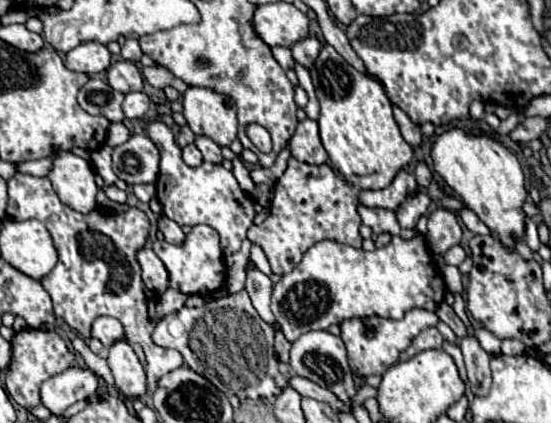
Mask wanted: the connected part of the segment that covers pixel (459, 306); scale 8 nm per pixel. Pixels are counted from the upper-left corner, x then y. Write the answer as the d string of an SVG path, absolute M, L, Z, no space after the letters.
M458 293L455 294L455 301L452 307L454 312L457 314L457 316L463 321L464 325L466 326L467 333L469 335L474 335L474 329L468 319L468 315L466 311L466 303L461 294Z

